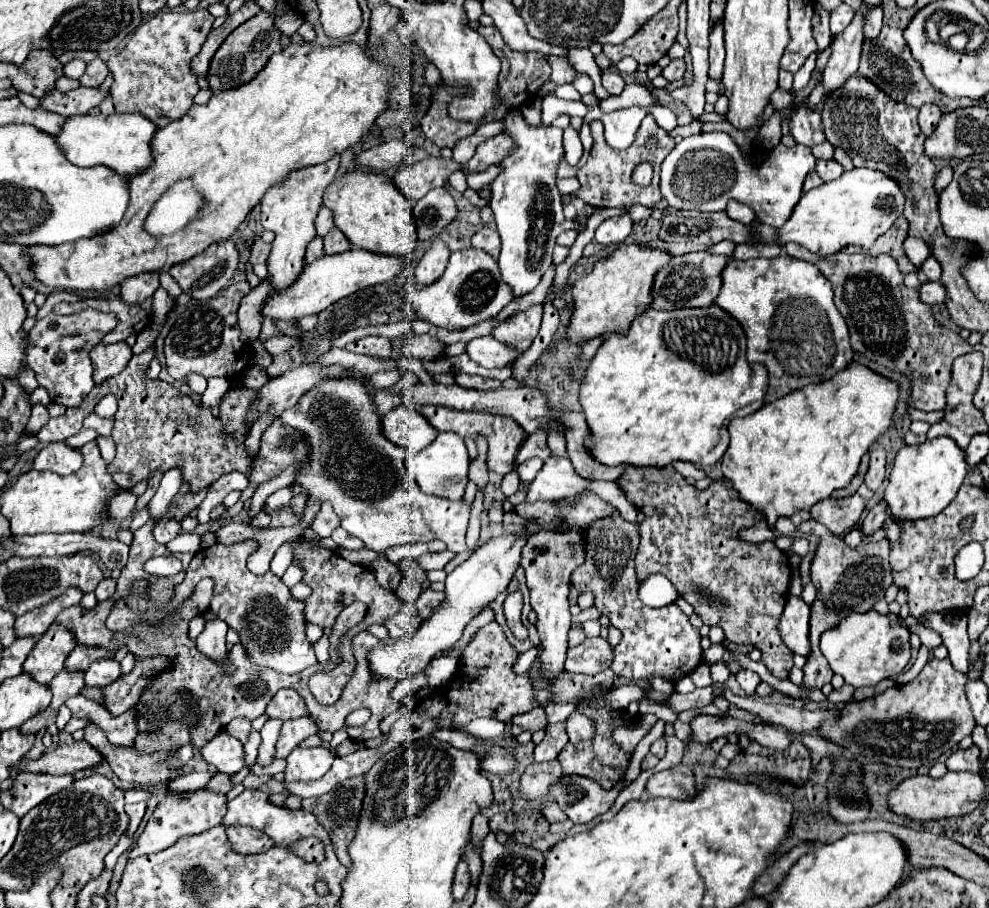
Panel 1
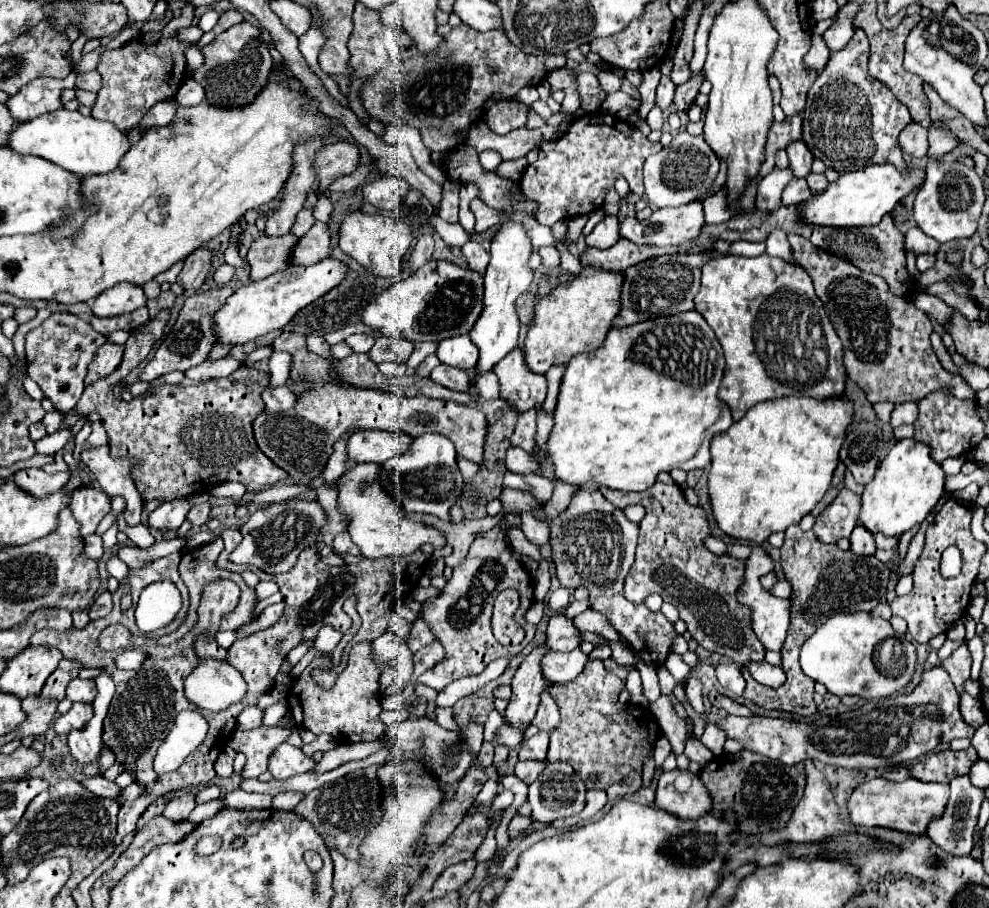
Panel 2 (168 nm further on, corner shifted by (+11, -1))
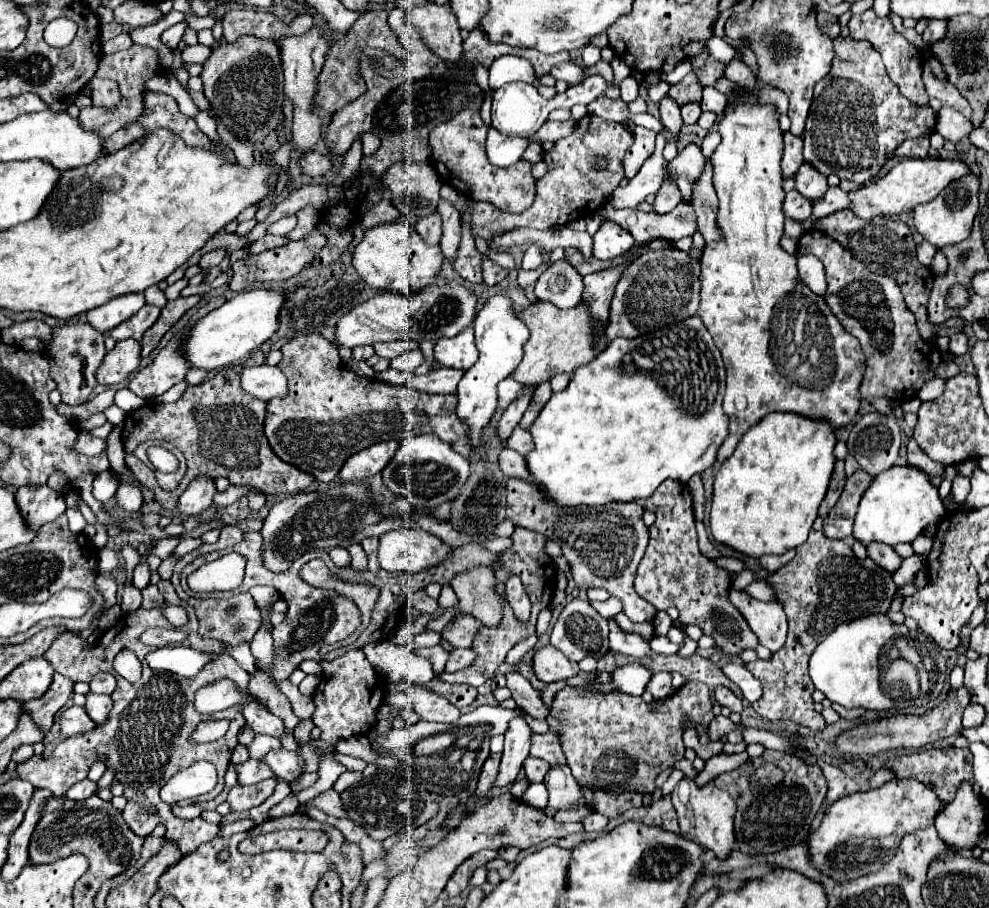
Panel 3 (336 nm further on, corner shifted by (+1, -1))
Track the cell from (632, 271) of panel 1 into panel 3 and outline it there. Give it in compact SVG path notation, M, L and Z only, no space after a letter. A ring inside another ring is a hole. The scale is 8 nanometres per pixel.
M538 300L530 304L526 310L522 310L518 318L526 322L530 338L524 346L524 358L512 372L512 378L518 380L520 384L534 384L534 386L550 380L554 374L560 372L572 374L578 364L588 364L590 360L594 360L596 356L594 346L598 340L598 332L606 328L606 324L600 326L600 322L590 314L590 308L584 302L580 302L570 310L560 310L550 302Z

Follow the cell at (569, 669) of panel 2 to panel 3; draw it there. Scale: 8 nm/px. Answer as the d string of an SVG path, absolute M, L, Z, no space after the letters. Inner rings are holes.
M544 646L534 654L534 672L542 682L568 680L580 672L578 662L566 660L554 646Z

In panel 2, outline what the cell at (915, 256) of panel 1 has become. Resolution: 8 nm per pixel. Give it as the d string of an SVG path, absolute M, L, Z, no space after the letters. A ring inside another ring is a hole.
M910 228L908 232L906 232L906 250L910 250L910 252L914 252L916 256L918 254L936 254L936 248L938 248L940 244L934 240L934 238L930 238L930 236L926 236L920 228Z

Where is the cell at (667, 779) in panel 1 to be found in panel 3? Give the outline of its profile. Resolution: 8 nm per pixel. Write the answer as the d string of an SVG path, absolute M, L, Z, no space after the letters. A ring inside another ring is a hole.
M682 778L672 792L672 804L678 812L680 832L704 844L704 848L712 850L718 858L724 858L734 848L734 812L736 804L730 794L722 788L716 788L712 782L698 786L694 778Z

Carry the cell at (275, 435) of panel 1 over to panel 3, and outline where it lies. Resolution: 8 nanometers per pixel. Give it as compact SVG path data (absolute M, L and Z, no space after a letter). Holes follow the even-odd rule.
M322 334L296 336L294 340L286 342L280 350L284 356L278 368L288 378L290 394L286 398L268 402L264 432L274 454L278 454L280 460L312 474L314 480L318 482L332 482L338 476L344 462L354 452L382 440L404 440L404 438L432 432L450 444L456 440L462 440L466 444L470 442L470 428L462 424L462 420L456 416L458 398L454 394L436 396L436 394L418 392L408 386L392 386L378 378L356 376L352 370L346 368L346 364L342 364L338 356L338 348L332 342L328 342Z

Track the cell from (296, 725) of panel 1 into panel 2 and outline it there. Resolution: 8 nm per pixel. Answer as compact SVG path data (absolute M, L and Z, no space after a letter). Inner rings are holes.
M254 728L254 730L236 730L232 734L230 746L246 756L246 764L242 768L242 778L258 778L266 772L266 764L270 754L278 744L282 744L290 734L290 728Z

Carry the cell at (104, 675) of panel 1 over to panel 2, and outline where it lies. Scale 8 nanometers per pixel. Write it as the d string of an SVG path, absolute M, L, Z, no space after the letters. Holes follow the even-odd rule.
M74 678L74 680L68 684L66 698L72 700L72 702L92 704L92 702L94 702L94 696L96 696L96 684L94 684L94 680Z

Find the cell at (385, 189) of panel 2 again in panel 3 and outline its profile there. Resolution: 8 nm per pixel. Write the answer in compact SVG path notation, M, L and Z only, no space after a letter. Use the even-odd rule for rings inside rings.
M382 198L378 204L374 204L366 216L362 218L362 226L364 228L372 228L378 224L386 224L386 222L394 222L400 216L400 212L394 208L394 204L390 202L390 198Z

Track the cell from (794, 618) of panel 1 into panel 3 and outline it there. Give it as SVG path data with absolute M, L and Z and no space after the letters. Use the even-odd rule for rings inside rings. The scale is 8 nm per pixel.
M730 590L730 602L746 616L754 634L762 646L778 652L786 642L788 618L780 602L760 602L748 596L744 590Z

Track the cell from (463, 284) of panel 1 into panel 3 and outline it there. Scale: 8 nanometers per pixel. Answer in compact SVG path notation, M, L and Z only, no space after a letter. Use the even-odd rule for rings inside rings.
M446 282L442 286L432 284L418 292L378 292L374 298L356 306L352 312L342 316L336 326L338 346L356 348L360 344L376 344L376 342L392 342L392 340L440 340L446 336L456 336L464 328L472 326L476 318L476 294L472 288Z

